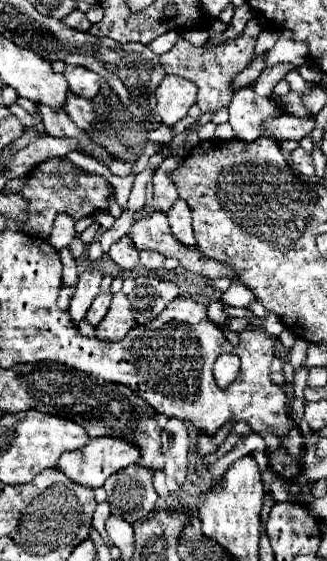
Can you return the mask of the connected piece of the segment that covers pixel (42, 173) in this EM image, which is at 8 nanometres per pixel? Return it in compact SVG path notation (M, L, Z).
M53 157L33 169L27 185L19 193L25 195L25 199L29 201L29 207L27 207L29 219L23 225L23 231L49 235L53 217L57 213L69 213L75 219L81 219L99 209L107 209L107 197L111 195L111 183L107 183L99 175L91 175L91 173L77 169L65 157Z

